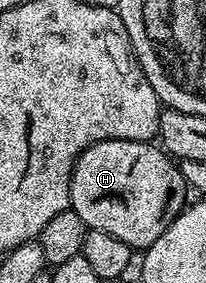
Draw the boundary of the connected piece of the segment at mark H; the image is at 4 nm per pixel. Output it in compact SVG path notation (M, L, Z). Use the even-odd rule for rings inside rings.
M95 142L76 158L72 169L70 209L82 216L89 230L110 232L136 252L154 244L189 202L190 191L179 165L152 142Z

